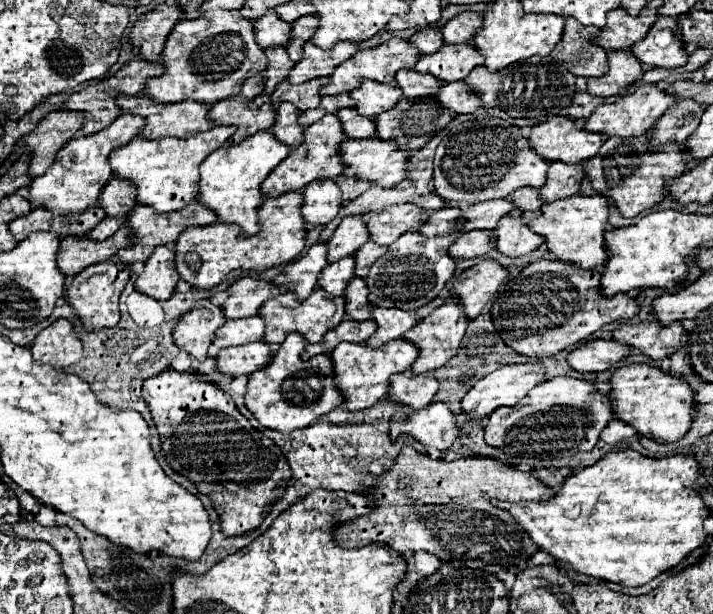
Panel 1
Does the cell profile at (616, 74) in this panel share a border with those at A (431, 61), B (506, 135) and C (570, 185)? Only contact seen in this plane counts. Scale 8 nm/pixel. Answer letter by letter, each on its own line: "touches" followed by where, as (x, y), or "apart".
A: apart
B: apart
C: apart

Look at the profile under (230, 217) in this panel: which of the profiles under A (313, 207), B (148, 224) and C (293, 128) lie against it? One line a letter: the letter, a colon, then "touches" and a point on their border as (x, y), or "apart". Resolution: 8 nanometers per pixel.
A: apart
B: touches (209, 208)
C: touches (280, 139)

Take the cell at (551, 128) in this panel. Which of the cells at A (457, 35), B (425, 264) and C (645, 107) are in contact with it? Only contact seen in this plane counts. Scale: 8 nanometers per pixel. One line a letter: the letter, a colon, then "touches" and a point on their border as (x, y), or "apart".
A: apart
B: apart
C: touches (595, 132)

